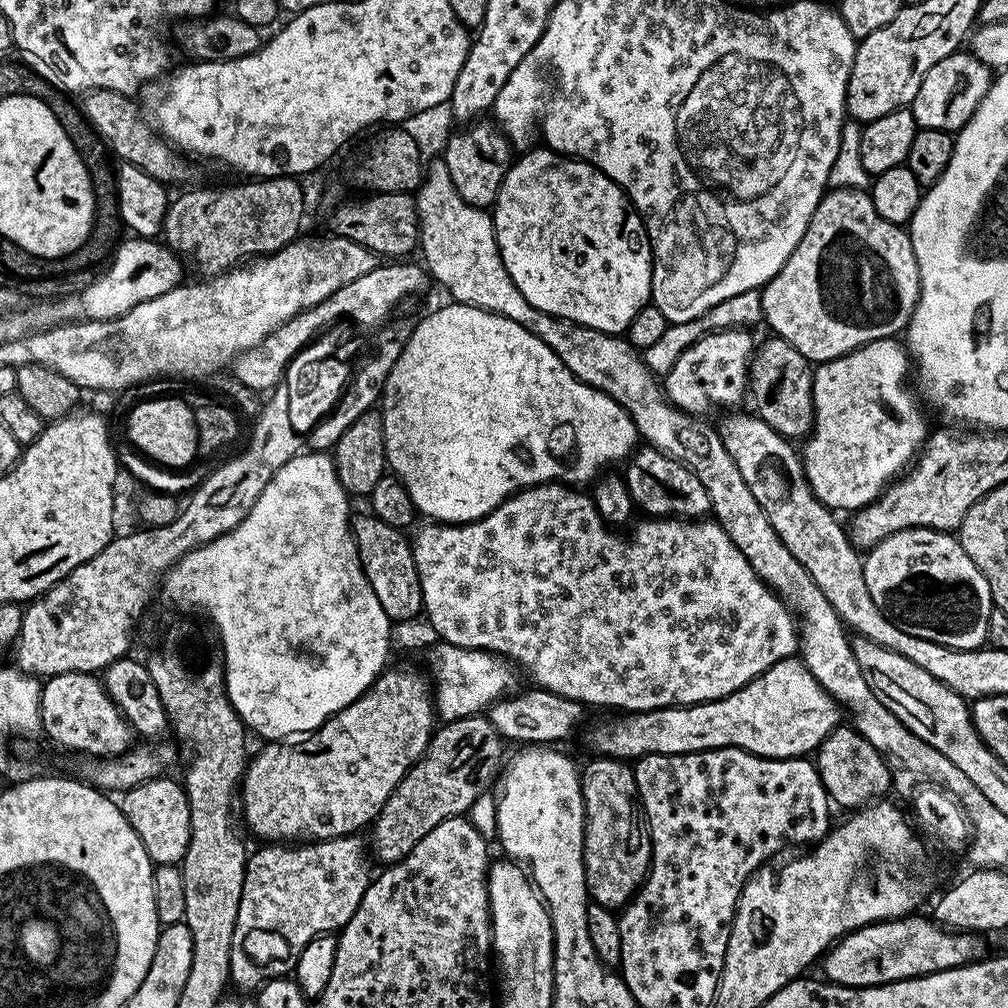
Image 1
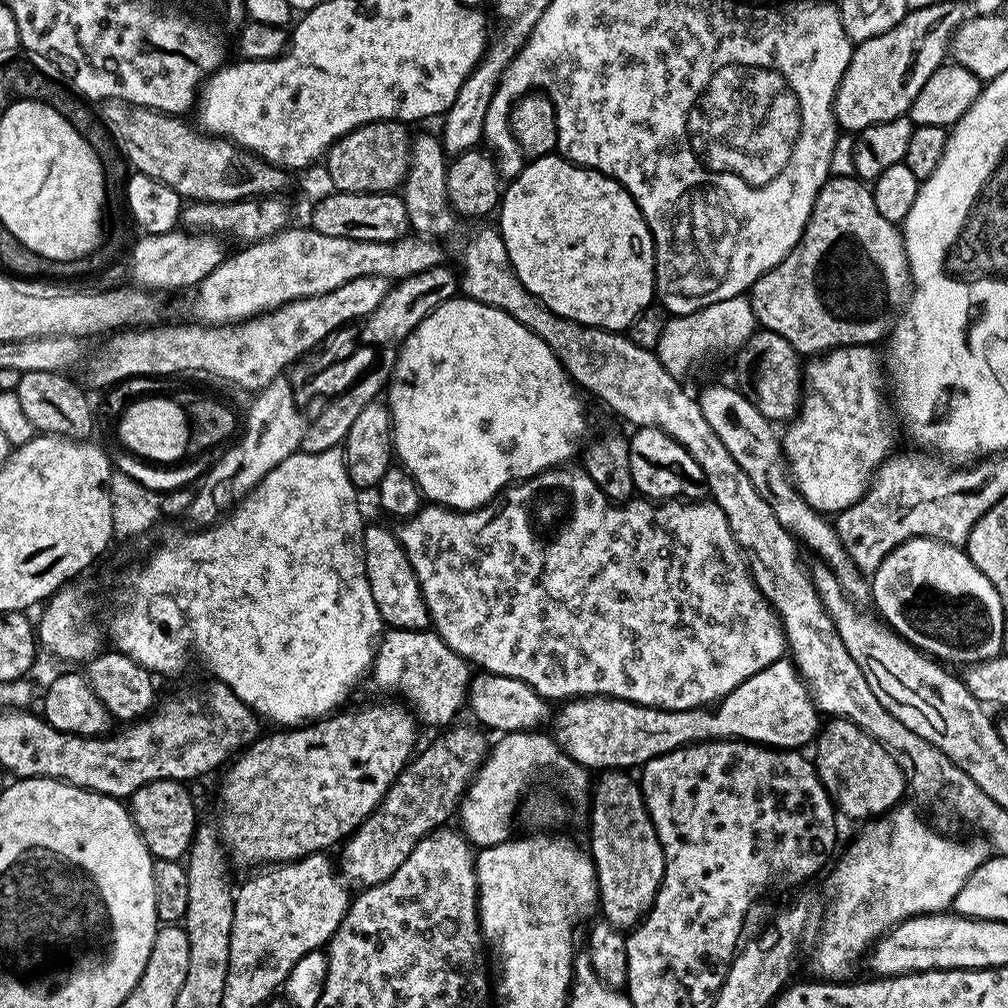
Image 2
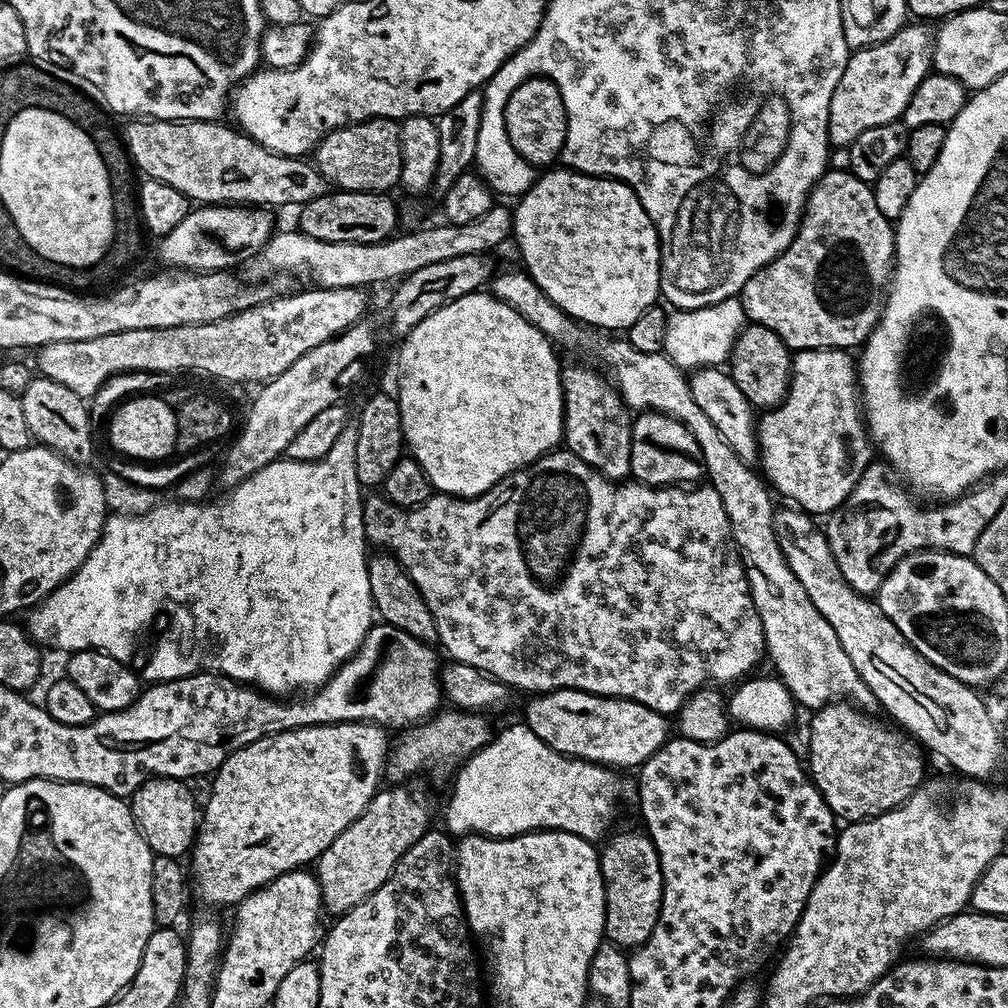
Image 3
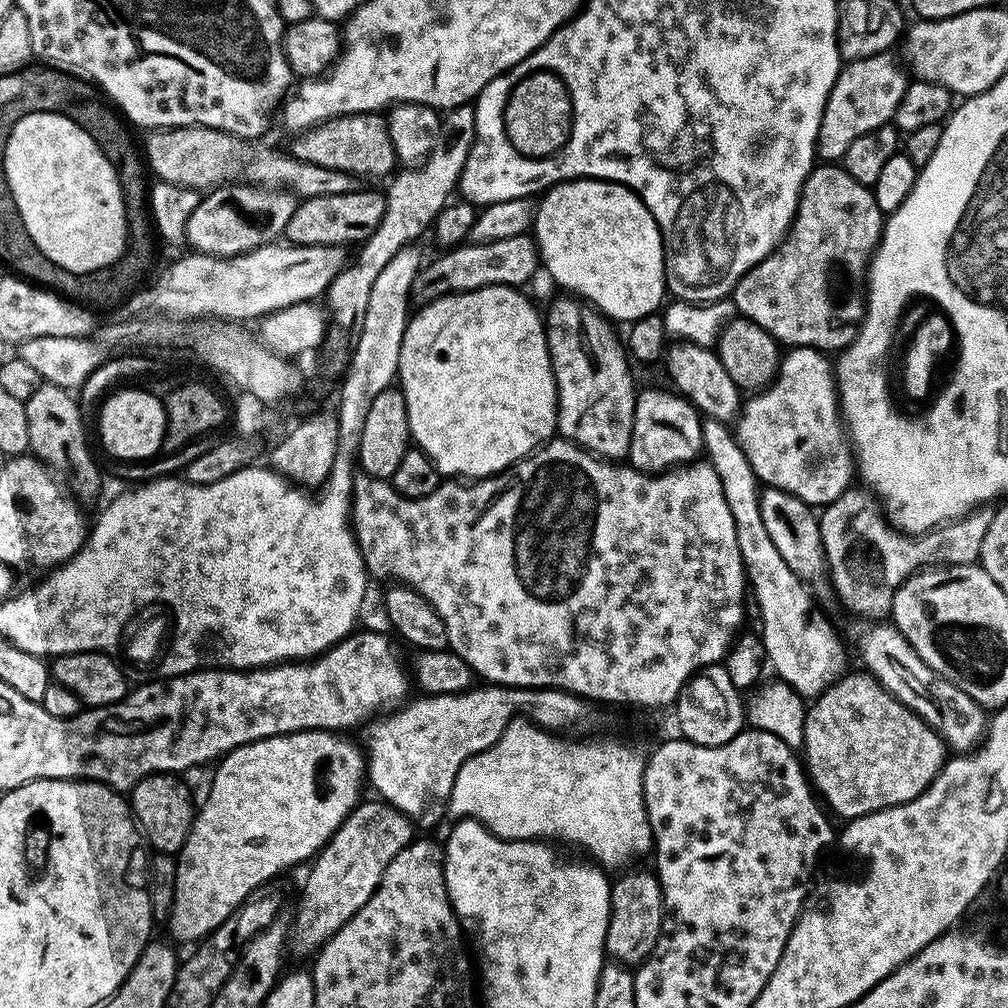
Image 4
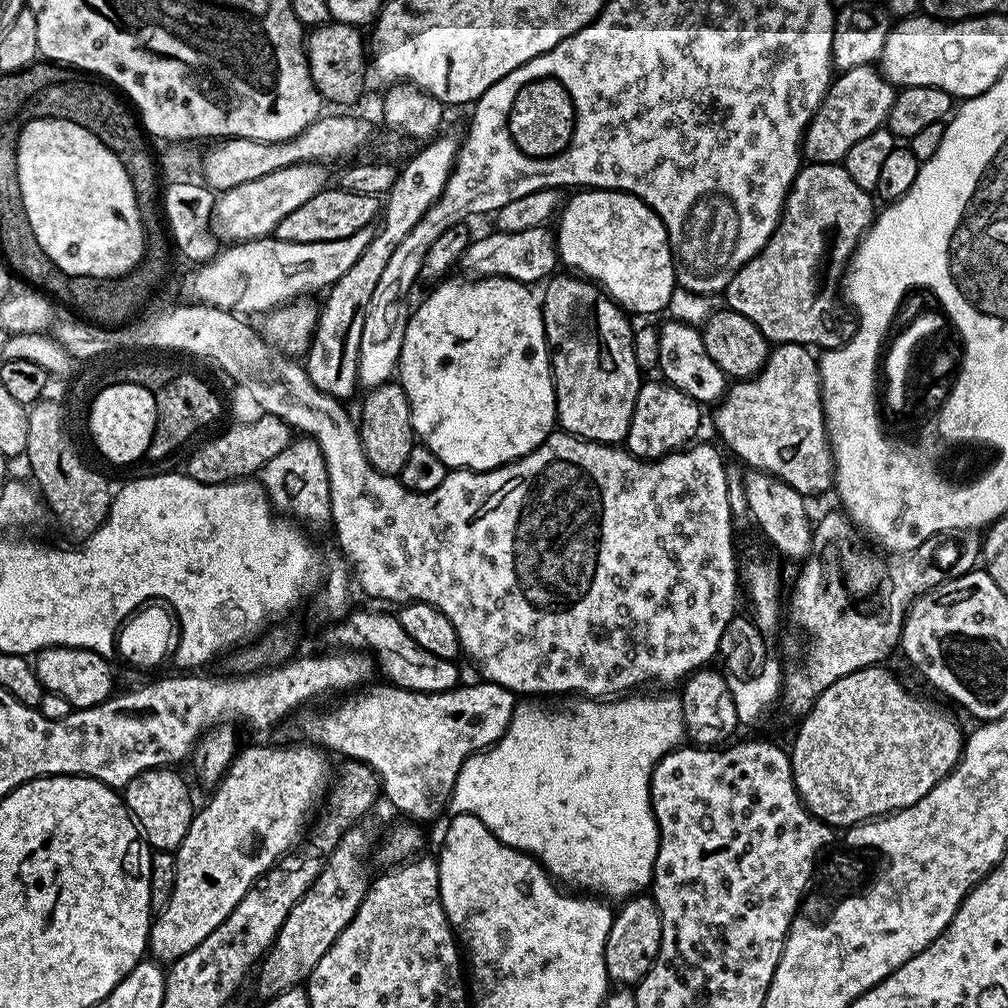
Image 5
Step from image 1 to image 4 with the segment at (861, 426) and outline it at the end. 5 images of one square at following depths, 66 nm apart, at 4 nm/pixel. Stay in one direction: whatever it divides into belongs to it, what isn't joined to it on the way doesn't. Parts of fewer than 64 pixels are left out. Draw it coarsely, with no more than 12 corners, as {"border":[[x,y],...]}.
{"border":[[789,347],[734,435],[757,481],[813,506],[854,480],[834,364]]}

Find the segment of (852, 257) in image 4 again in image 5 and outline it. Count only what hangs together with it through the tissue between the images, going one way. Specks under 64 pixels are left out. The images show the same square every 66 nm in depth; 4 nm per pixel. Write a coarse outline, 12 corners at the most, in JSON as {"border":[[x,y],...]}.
{"border":[[801,167],[726,289],[769,342],[832,336],[873,197]]}

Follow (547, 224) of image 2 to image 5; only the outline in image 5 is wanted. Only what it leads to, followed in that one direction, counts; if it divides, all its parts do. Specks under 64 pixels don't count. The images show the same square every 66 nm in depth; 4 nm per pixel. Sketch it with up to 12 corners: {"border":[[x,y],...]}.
{"border":[[585,188],[554,224],[559,263],[629,314],[678,287],[668,231],[628,192]]}

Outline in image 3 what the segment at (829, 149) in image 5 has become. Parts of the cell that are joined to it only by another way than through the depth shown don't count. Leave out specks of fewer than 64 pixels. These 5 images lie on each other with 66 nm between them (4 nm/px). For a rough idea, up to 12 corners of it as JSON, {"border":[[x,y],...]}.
{"border":[[908,22],[855,49],[830,98],[828,142],[903,117],[933,71],[933,29]]}

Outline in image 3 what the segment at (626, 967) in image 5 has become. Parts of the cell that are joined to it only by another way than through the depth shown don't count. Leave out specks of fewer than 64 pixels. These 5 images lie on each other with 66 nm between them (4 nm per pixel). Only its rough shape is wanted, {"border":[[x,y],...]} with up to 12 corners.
{"border":[[647,831],[599,849],[607,943],[642,947],[660,921],[664,875]]}

